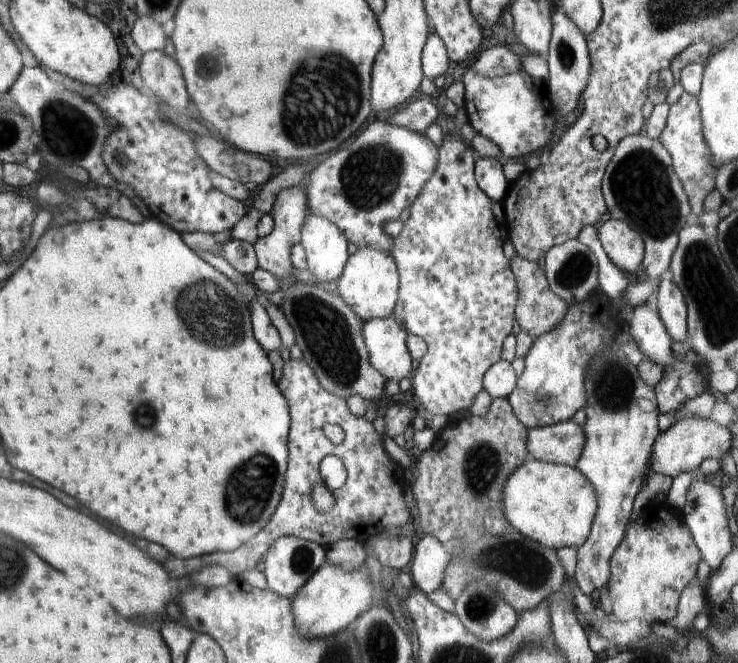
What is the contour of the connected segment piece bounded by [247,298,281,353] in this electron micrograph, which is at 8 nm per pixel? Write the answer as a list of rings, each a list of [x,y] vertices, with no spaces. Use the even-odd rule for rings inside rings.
[[[258,298],[247,301],[251,308],[251,323],[255,339],[267,353],[278,350],[281,336],[278,329],[272,324],[264,305]]]

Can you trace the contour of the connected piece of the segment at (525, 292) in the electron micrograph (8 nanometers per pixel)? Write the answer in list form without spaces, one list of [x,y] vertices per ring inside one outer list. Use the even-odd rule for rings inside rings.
[[[518,253],[509,261],[518,285],[515,319],[522,331],[528,333],[533,339],[537,339],[540,335],[559,327],[569,308],[567,303],[550,290],[544,271],[540,268],[538,261],[529,261]]]

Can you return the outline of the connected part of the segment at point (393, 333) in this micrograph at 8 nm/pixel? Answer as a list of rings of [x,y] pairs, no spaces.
[[[393,316],[372,319],[363,324],[363,339],[372,368],[380,371],[385,379],[412,378],[414,366],[408,350],[409,332]]]

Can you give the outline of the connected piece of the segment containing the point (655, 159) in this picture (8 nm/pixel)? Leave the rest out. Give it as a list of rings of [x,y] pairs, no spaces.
[[[640,133],[626,135],[615,146],[612,160],[609,160],[608,166],[605,168],[601,191],[611,218],[624,221],[644,241],[645,253],[642,268],[646,278],[656,283],[661,279],[662,274],[669,269],[680,231],[686,226],[686,218],[691,212],[687,194],[682,188],[678,175],[674,172],[670,154],[658,139],[654,140],[648,135],[644,136]]]

